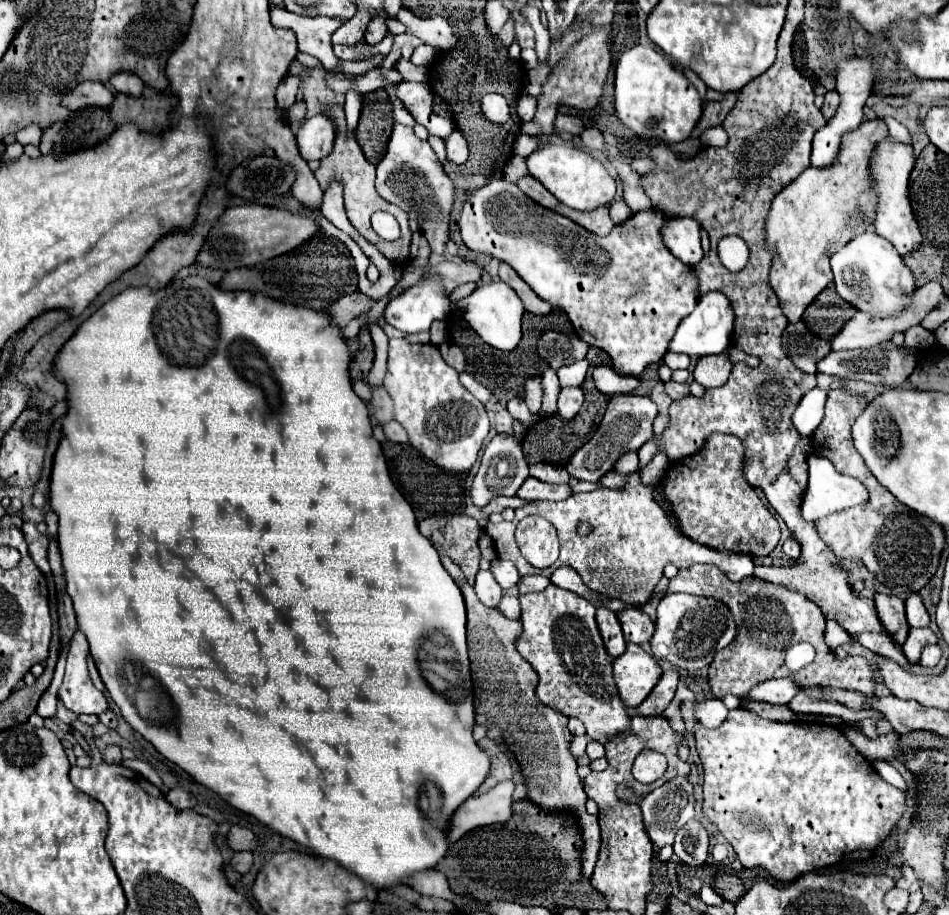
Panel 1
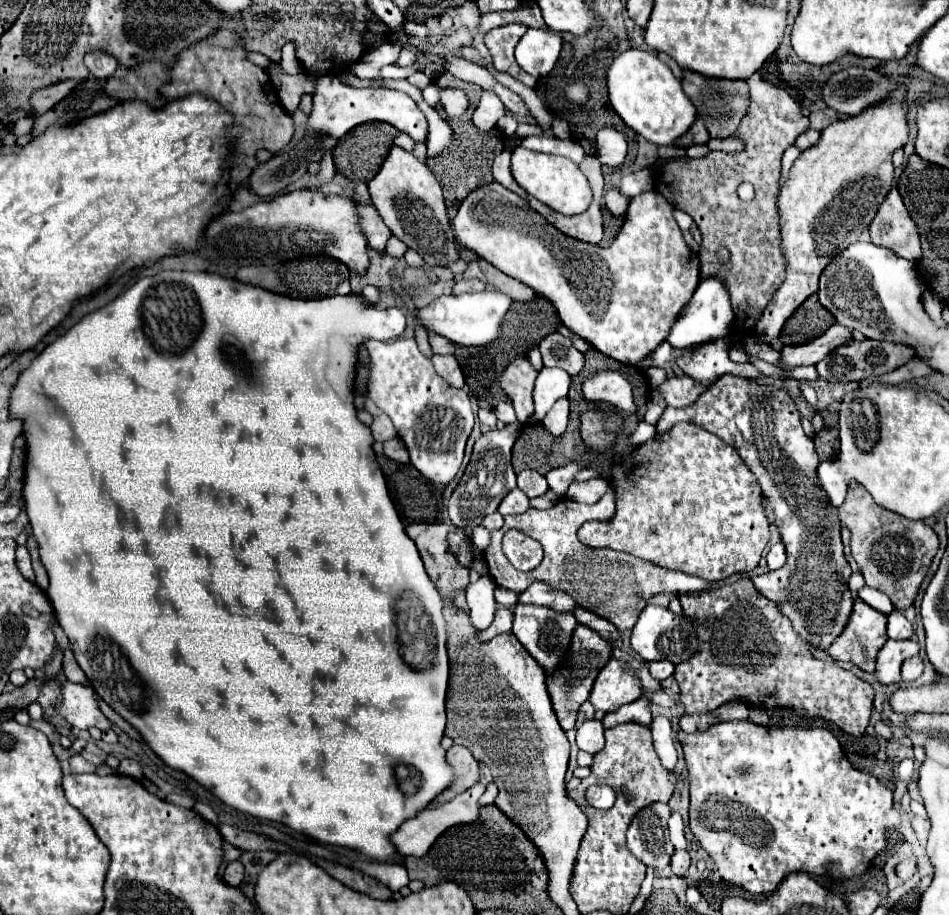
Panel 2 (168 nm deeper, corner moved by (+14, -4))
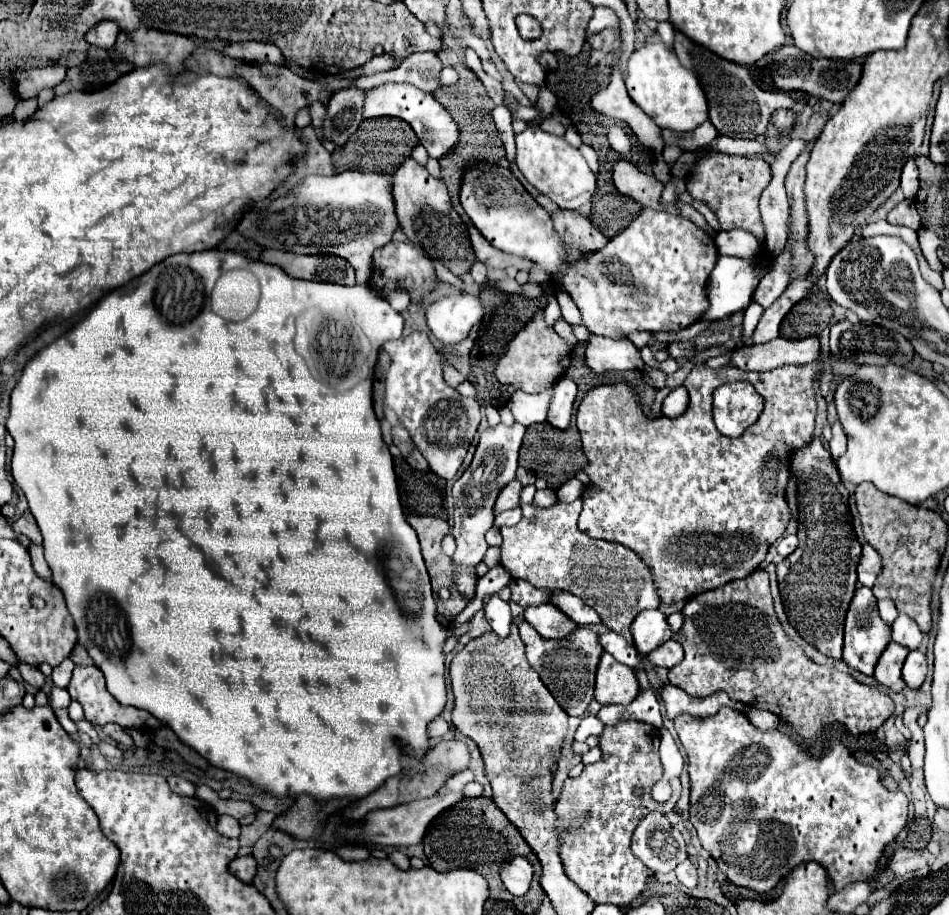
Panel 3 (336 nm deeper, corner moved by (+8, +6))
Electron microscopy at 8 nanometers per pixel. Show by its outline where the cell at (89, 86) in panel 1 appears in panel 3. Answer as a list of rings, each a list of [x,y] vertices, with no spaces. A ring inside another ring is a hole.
[[[45,65],[37,69],[27,69],[17,77],[17,91],[21,99],[35,97],[45,87],[55,87],[65,79],[65,67]]]

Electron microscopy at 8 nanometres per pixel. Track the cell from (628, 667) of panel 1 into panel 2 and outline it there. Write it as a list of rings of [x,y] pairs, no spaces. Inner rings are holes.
[[[611,657],[609,663],[599,671],[589,701],[595,709],[611,713],[617,711],[621,705],[639,699],[641,695],[643,685],[637,673],[631,671],[623,661]]]

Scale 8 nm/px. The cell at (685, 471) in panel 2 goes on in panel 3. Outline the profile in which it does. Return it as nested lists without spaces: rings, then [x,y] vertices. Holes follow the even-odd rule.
[[[823,355],[817,357],[815,361],[807,363],[807,365],[783,365],[783,367],[777,367],[777,369],[771,369],[771,371],[763,371],[763,373],[753,373],[753,371],[741,371],[737,367],[719,367],[719,369],[709,369],[705,365],[695,365],[691,369],[691,373],[687,375],[685,379],[685,389],[689,393],[689,407],[687,411],[677,417],[677,419],[667,419],[667,417],[655,417],[655,419],[649,419],[645,417],[643,409],[639,409],[639,397],[637,397],[637,387],[633,383],[613,383],[613,385],[599,385],[599,387],[593,387],[581,401],[579,405],[579,411],[577,411],[577,429],[579,429],[579,435],[581,435],[581,443],[583,443],[583,453],[587,457],[587,465],[583,467],[583,471],[589,475],[589,485],[585,487],[585,491],[581,493],[581,499],[583,499],[583,511],[579,515],[579,531],[587,533],[589,537],[593,539],[607,539],[607,541],[613,541],[613,543],[619,543],[619,545],[625,545],[627,549],[633,549],[643,561],[645,565],[651,569],[653,573],[653,581],[655,581],[655,587],[657,587],[657,593],[659,593],[659,599],[661,603],[665,605],[671,605],[671,603],[677,603],[677,601],[683,601],[687,597],[693,597],[693,595],[699,595],[699,593],[705,593],[705,591],[711,591],[711,589],[717,589],[719,585],[723,583],[731,583],[735,579],[743,579],[747,577],[751,571],[755,571],[765,555],[767,555],[767,549],[785,533],[787,525],[789,525],[789,519],[791,519],[791,511],[789,511],[789,505],[787,505],[787,499],[785,499],[785,489],[787,489],[787,483],[789,483],[789,461],[791,461],[791,455],[801,449],[801,447],[807,447],[807,443],[811,443],[813,439],[813,431],[815,431],[815,413],[817,413],[817,403],[815,403],[815,379],[821,377],[823,373],[827,373],[827,369],[831,367],[833,363],[833,357],[831,355]],[[731,381],[749,381],[757,391],[759,395],[763,395],[765,399],[765,409],[763,413],[759,415],[757,423],[753,423],[741,437],[737,439],[731,439],[731,437],[725,437],[717,431],[715,427],[715,421],[713,421],[713,391],[725,383],[731,383]],[[691,535],[713,535],[717,537],[715,543],[707,543],[705,547],[699,547],[699,551],[695,555],[683,555],[685,553],[685,547],[687,547],[687,537]]]

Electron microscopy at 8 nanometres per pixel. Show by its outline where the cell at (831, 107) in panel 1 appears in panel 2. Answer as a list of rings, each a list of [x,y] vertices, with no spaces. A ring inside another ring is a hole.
[[[807,129],[807,131],[795,141],[795,145],[797,145],[799,149],[809,149],[809,147],[813,147],[813,145],[819,141],[819,137],[821,137],[821,131],[817,131],[817,129]]]

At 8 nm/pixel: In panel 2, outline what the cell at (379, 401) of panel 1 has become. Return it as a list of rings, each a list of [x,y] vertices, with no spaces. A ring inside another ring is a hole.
[[[381,413],[381,415],[377,415],[375,419],[373,419],[373,423],[371,423],[371,433],[373,433],[373,437],[375,437],[375,441],[385,441],[385,439],[391,439],[391,437],[397,437],[397,433],[395,433],[395,427],[393,427],[393,423],[387,419],[387,415],[385,413]]]

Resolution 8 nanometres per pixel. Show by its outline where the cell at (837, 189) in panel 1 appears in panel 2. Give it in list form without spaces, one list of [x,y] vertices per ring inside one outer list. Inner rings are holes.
[[[917,45],[901,61],[887,61],[879,67],[891,79],[897,79],[899,91],[889,101],[869,107],[857,117],[847,117],[823,129],[821,139],[793,163],[787,181],[777,195],[781,249],[785,255],[785,281],[773,293],[761,319],[757,321],[757,335],[769,343],[775,339],[793,311],[813,293],[821,271],[847,245],[855,243],[863,229],[873,221],[879,203],[893,187],[891,155],[909,139],[907,107],[905,107],[905,77],[915,63]]]

